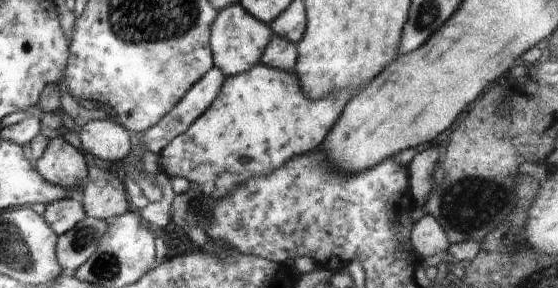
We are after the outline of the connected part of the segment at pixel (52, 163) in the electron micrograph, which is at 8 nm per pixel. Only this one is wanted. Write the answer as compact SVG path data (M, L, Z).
M62 133L48 139L43 155L36 161L37 169L45 181L60 185L63 189L81 188L88 177L90 168L75 147L67 143Z

